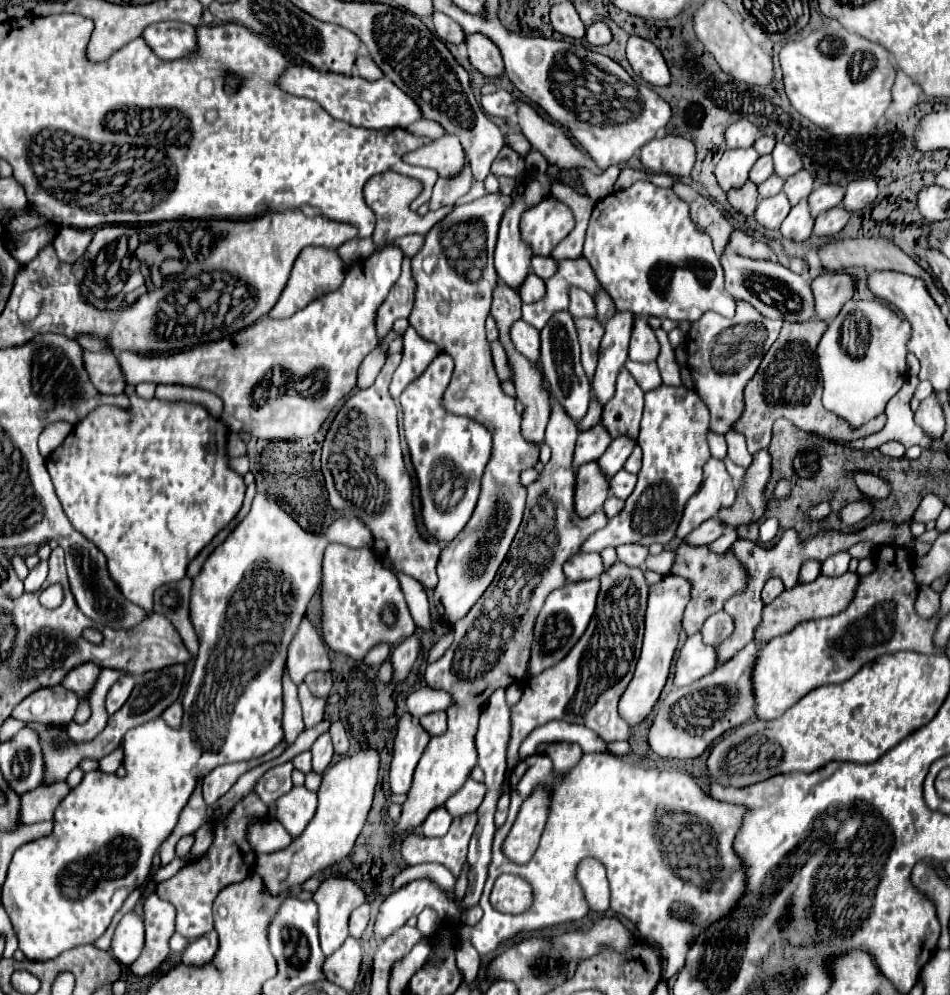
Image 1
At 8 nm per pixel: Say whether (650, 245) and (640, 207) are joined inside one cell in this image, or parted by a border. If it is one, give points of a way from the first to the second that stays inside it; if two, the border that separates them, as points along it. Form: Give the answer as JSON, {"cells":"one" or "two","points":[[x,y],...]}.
{"cells":"one","points":[[643,226]]}

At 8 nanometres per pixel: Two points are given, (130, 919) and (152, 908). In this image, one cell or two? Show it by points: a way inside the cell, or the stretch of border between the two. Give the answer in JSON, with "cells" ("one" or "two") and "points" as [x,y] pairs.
{"cells":"two","points":[[130,967],[139,958],[139,955],[141,955],[144,949],[145,934],[144,921],[142,920],[142,917]]}

